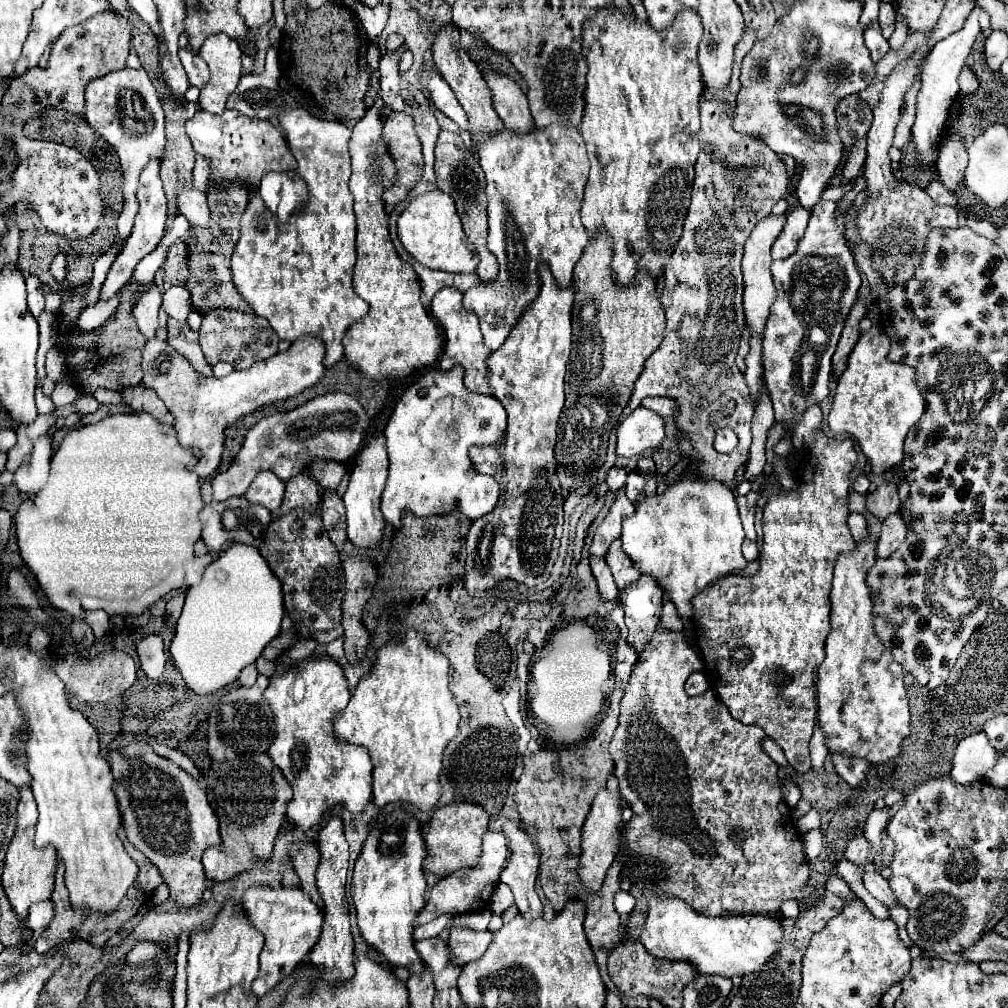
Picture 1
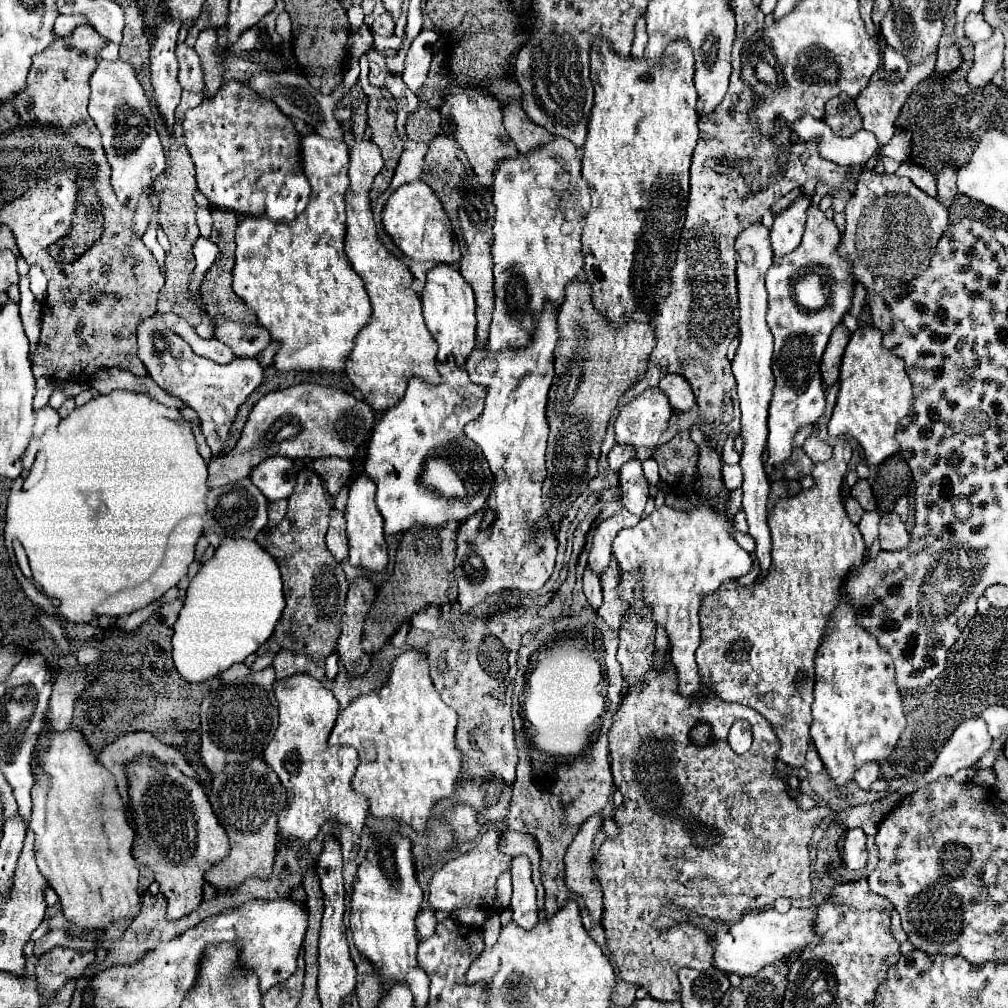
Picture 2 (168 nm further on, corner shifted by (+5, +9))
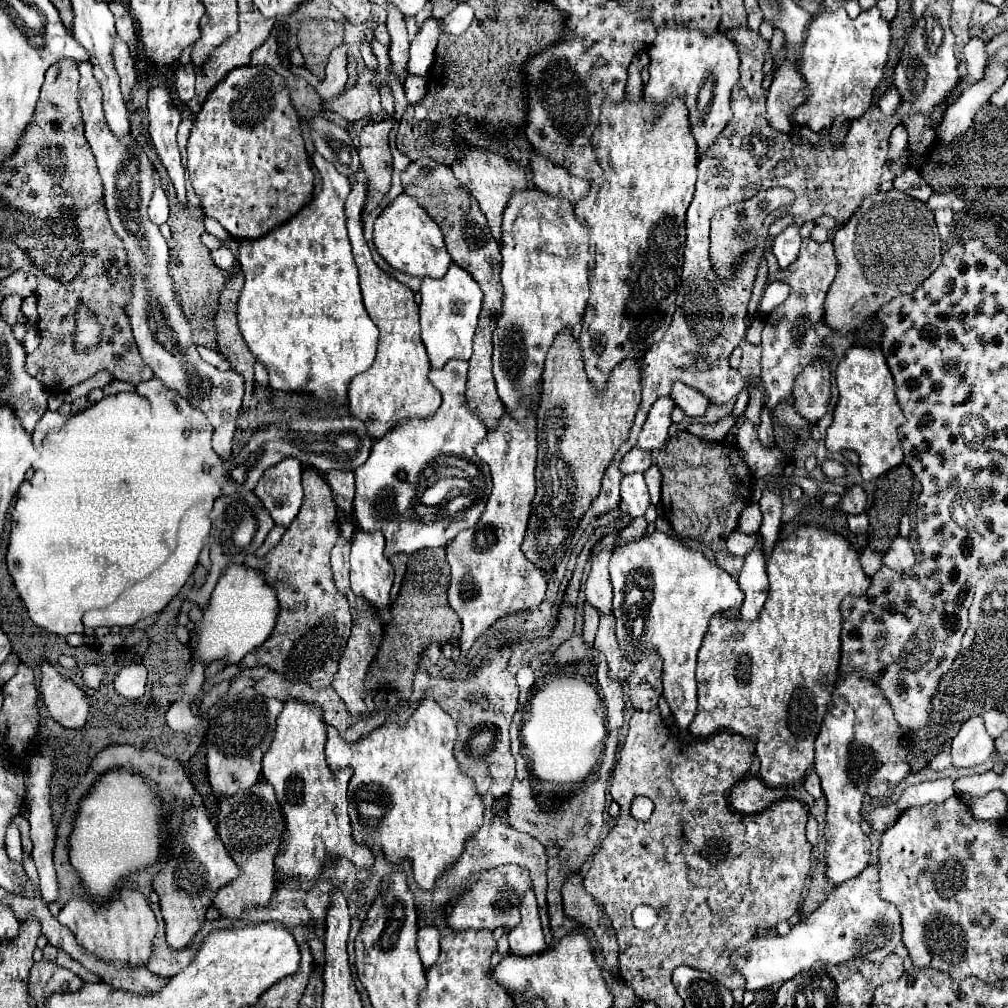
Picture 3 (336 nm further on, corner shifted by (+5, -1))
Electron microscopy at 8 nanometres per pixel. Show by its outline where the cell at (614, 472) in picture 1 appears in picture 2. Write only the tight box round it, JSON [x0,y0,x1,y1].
[609,445,637,471]

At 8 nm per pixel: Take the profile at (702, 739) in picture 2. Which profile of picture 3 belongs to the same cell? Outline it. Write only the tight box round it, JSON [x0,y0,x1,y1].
[689,525,871,787]

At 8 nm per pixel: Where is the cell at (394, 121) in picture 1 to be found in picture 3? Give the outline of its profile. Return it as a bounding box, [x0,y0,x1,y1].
[359,117,395,213]

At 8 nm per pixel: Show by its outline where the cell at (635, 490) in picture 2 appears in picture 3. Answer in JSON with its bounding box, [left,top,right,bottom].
[621,473,649,517]

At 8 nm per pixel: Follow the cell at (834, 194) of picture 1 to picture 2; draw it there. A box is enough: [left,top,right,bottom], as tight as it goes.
[771,195,811,257]

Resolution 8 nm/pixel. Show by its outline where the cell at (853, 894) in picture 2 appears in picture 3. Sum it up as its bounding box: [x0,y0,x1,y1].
[731,863,901,991]

